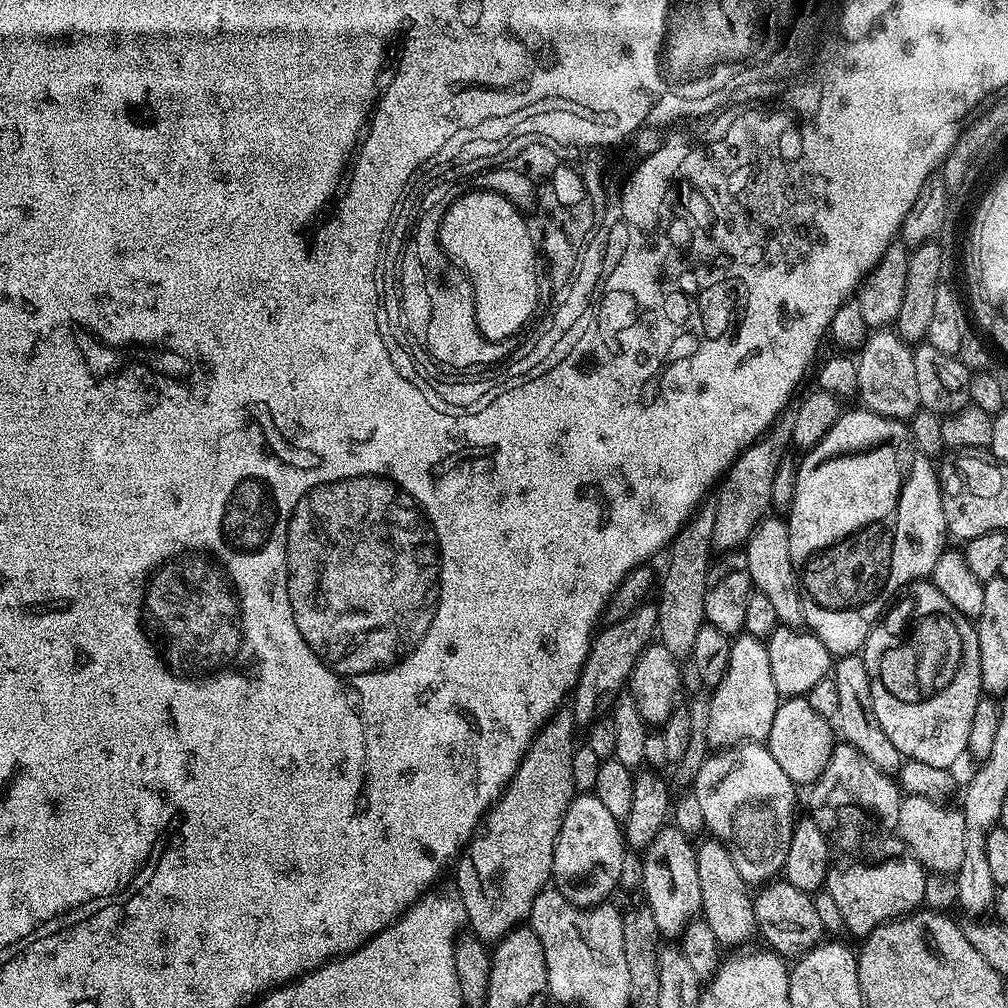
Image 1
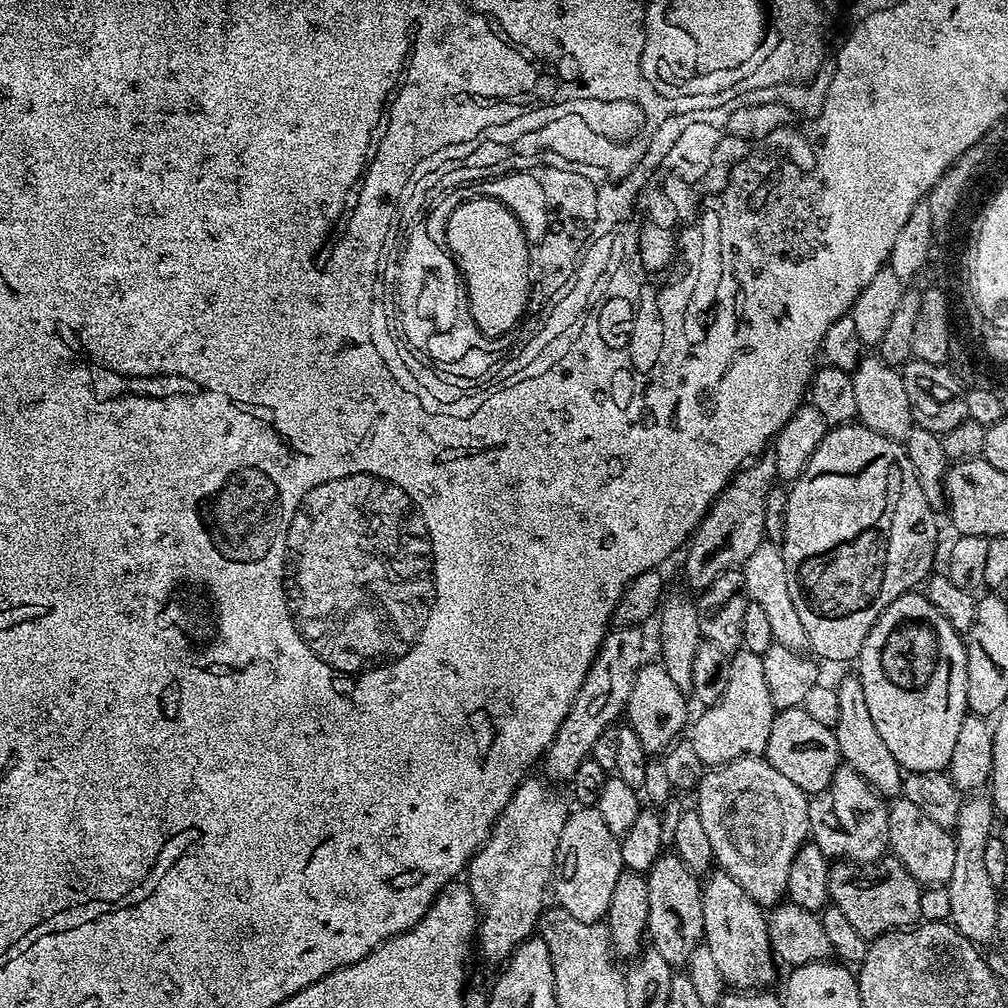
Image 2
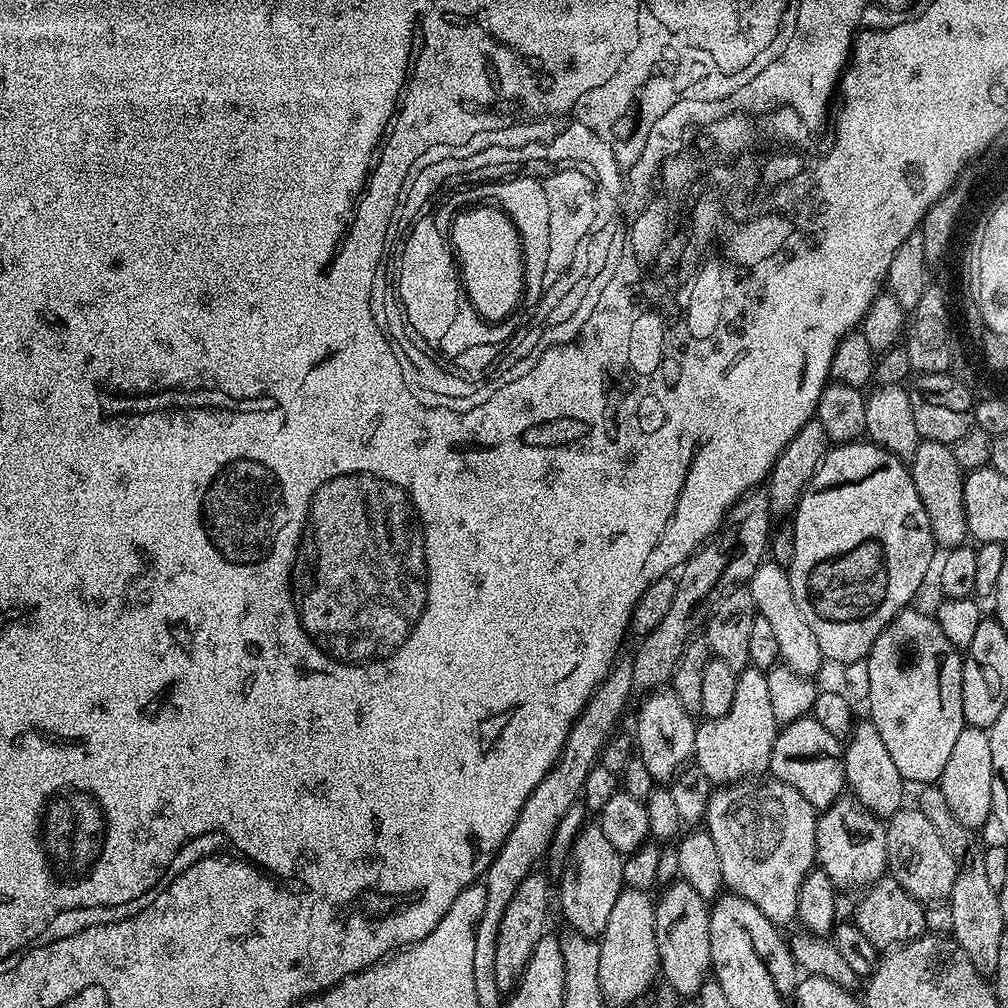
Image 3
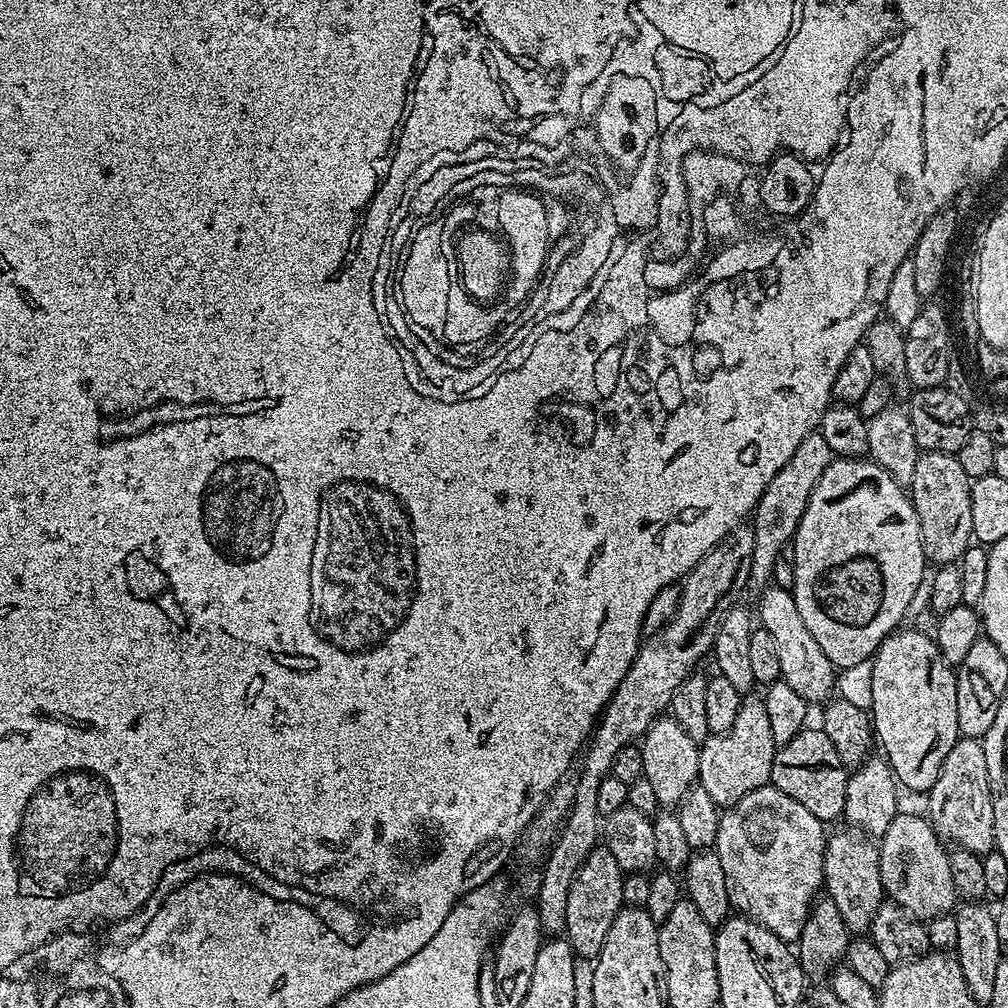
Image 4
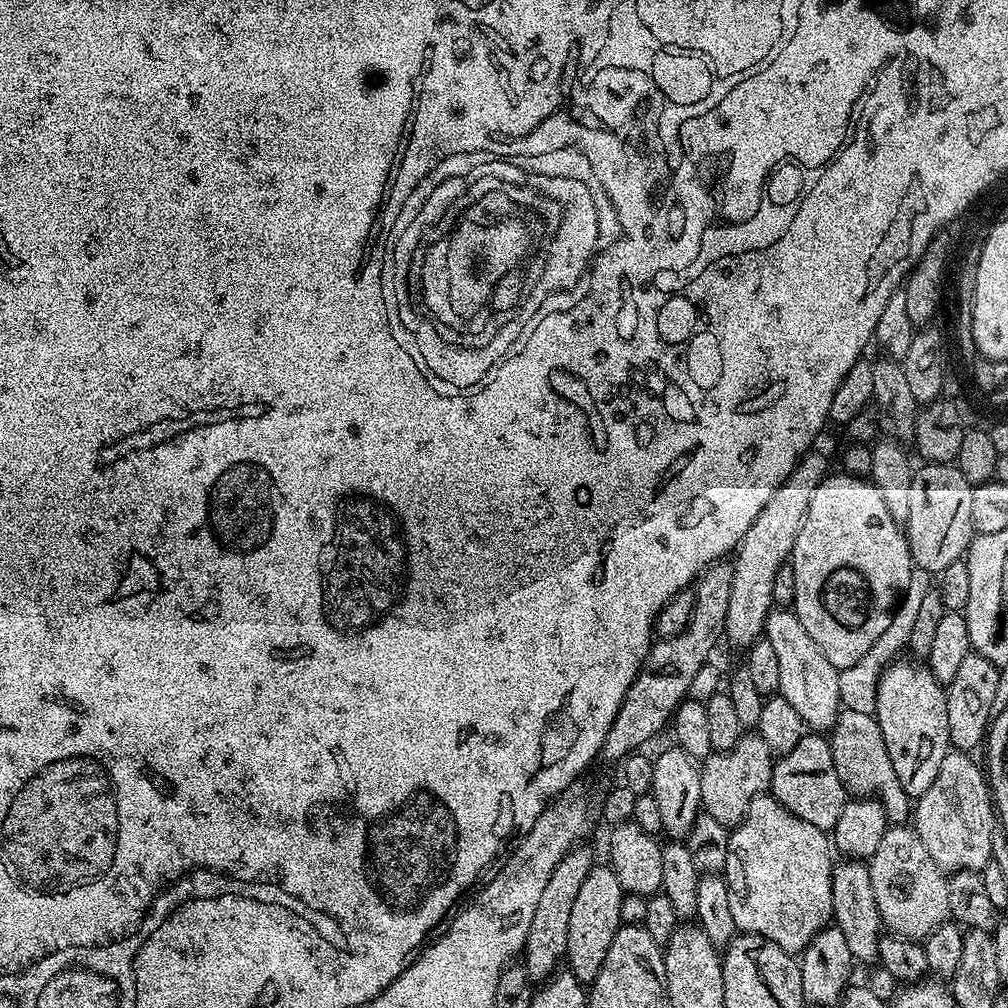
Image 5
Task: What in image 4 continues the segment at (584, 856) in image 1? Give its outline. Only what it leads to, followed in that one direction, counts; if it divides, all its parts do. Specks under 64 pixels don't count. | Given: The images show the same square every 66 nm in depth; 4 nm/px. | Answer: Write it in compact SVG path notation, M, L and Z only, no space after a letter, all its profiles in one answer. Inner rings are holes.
M598 846L582 862L574 882L570 886L570 899L566 902L566 922L564 932L568 944L577 957L595 958L602 950L606 934L614 923L614 918L625 907L622 886L626 873L614 862L614 854L603 846Z

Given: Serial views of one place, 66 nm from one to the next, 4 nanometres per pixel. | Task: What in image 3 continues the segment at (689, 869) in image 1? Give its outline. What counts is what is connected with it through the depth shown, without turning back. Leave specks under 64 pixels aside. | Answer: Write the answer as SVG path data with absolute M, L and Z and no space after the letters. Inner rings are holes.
M677 879L663 889L664 893L655 901L659 971L663 983L677 997L695 997L709 975L712 967L710 958L710 911L706 901L685 880Z

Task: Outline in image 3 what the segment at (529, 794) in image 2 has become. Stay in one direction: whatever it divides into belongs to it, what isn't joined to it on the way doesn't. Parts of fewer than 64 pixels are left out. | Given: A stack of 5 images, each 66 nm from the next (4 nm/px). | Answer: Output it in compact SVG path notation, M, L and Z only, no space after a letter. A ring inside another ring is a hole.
M536 870L518 886L514 898L510 898L510 904L506 906L506 912L502 914L494 950L494 978L501 993L511 993L520 983L534 954L534 946L538 946L538 942L548 931L548 880L540 870Z

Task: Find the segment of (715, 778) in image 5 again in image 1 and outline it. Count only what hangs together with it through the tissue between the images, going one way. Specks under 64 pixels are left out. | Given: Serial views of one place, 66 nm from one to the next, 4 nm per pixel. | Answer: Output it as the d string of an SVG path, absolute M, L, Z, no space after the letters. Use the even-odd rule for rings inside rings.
M740 634L732 640L726 674L720 685L711 689L709 696L712 697L708 700L708 717L704 720L702 735L713 749L767 741L782 698L774 686L774 677L770 675L770 654L761 637Z

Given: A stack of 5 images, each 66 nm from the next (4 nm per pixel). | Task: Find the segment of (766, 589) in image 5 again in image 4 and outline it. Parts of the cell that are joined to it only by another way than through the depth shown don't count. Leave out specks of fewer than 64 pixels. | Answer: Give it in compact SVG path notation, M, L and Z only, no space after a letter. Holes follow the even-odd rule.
M817 430L802 438L802 443L798 450L794 450L790 462L786 462L786 466L782 466L782 470L778 470L778 474L770 478L770 486L766 486L762 498L756 503L754 519L750 524L754 534L751 579L755 583L757 580L760 586L764 586L771 581L774 562L785 551L789 541L795 537L802 514L806 514L810 494L814 486L818 486L818 478L826 474L826 466L830 466L833 459L830 442L826 442L824 435Z

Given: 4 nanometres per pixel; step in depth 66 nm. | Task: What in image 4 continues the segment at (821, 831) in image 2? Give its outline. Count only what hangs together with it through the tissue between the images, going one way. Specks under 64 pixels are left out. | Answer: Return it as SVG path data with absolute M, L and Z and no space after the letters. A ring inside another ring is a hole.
M856 830L836 832L827 837L824 846L823 891L838 906L842 922L846 922L849 933L864 934L874 922L874 914L885 903L882 874L880 873L879 847L867 835ZM872 843L872 844L871 844Z

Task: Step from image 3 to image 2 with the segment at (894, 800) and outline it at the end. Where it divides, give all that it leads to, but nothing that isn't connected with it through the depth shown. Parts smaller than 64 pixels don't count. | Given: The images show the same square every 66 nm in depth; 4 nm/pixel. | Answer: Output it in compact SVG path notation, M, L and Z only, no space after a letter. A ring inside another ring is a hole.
M852 674L845 678L836 688L838 694L838 722L835 726L838 738L838 750L843 763L850 768L858 769L870 781L872 787L885 798L896 798L904 787L905 773L900 763L890 754L886 742L882 742L874 722L870 718L870 709L866 706L866 694L862 690L859 675Z

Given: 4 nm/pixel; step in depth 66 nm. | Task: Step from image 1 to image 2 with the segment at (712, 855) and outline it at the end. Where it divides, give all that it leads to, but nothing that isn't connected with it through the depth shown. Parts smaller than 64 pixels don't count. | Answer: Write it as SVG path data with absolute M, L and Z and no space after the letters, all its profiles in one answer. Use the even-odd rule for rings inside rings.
M712 870L707 873L702 884L702 891L704 893L704 901L702 902L704 939L702 943L708 947L710 954L715 959L725 985L736 990L767 989L767 984L772 984L776 980L777 961L774 959L772 951L765 909L756 904L754 898L750 898L750 894L746 894L746 890L742 890L742 886L738 886L738 882L734 882L734 878L730 878L730 874L719 870Z

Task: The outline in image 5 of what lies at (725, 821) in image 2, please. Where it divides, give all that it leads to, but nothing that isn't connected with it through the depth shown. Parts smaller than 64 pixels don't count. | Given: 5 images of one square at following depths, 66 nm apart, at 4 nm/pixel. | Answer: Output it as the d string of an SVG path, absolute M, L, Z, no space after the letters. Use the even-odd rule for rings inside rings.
M761 794L754 798L754 802L750 802L750 806L746 810L746 814L740 820L739 824L731 829L728 838L728 857L724 863L724 871L722 873L725 880L728 881L728 893L730 894L730 910L734 914L734 922L740 932L749 932L750 934L758 934L762 938L766 938L770 942L774 942L778 946L782 946L782 950L793 954L803 953L811 940L813 940L821 930L829 927L833 923L832 919L832 870L834 867L834 848L830 843L830 836L825 829L818 826L810 826L810 822L802 822L802 818L798 818L794 814L790 814L790 810L786 810L786 806L782 806L782 802L778 802L771 794Z

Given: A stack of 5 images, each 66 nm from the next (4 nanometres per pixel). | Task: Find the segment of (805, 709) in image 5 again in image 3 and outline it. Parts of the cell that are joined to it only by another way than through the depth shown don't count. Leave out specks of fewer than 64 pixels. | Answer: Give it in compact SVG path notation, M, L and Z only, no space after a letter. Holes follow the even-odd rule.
M771 562L760 564L758 570L754 570L752 579L747 581L746 588L751 593L755 611L770 621L770 627L778 637L781 661L801 676L815 677L825 658L818 646L818 638L814 638L814 630L810 630L802 610L798 610L798 602L794 602L794 590L790 590L790 578L785 568Z

